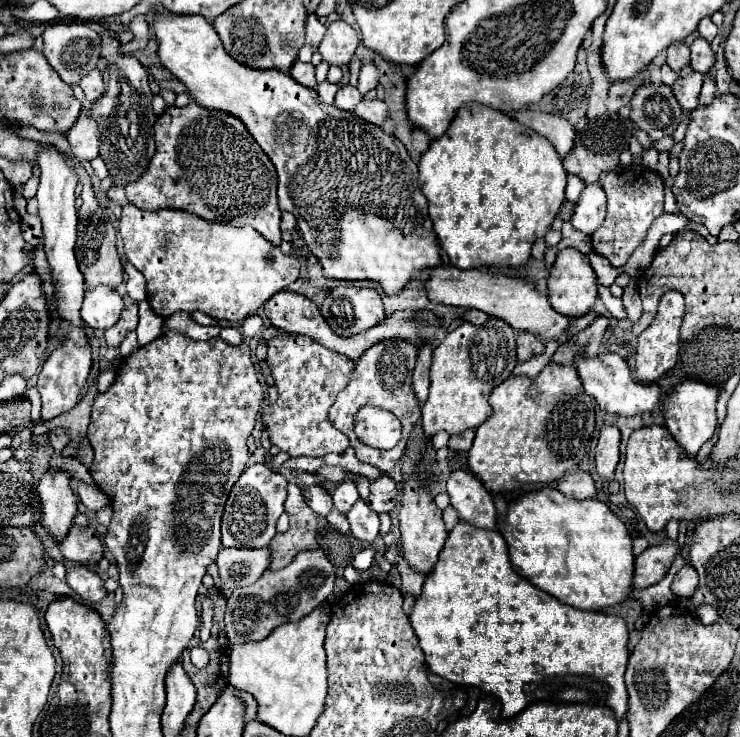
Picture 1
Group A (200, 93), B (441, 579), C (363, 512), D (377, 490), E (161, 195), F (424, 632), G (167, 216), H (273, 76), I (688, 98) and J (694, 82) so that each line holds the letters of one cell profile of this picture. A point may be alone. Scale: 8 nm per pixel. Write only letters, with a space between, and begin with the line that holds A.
A H
B F
C
D
E
G
I J

